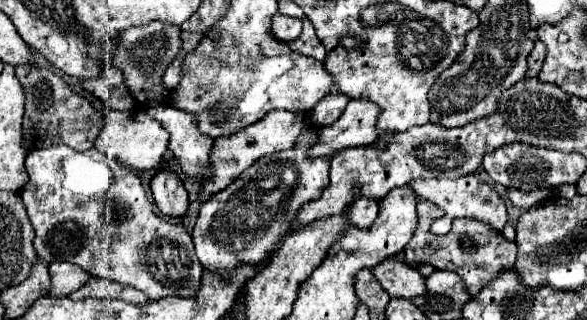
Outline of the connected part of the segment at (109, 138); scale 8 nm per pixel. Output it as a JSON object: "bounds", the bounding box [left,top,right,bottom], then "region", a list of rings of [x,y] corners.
{"bounds":[95,111,169,171],"region":[[[109,111],[107,123],[101,129],[95,147],[101,149],[107,157],[119,159],[127,167],[139,169],[139,171],[151,171],[157,169],[161,163],[161,157],[169,145],[169,133],[163,129],[163,125],[155,119],[151,119],[143,111]]]}

